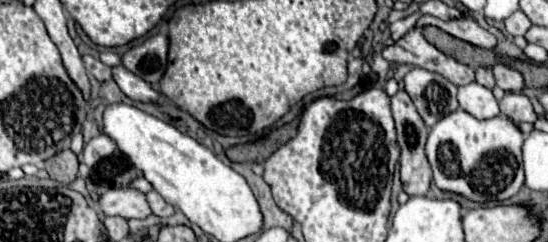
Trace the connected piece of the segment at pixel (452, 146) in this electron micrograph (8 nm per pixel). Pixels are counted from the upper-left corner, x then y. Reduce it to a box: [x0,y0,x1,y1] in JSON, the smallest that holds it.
[427,108,525,204]

